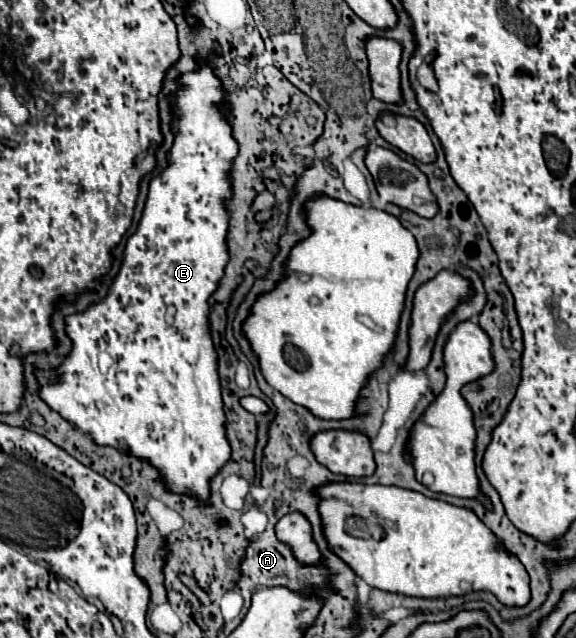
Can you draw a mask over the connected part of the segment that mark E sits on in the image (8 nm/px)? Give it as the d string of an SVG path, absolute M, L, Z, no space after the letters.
M196 59L196 63L198 67L194 71L178 77L178 87L172 91L170 111L174 117L170 129L174 143L168 155L168 167L150 181L142 219L126 243L120 271L108 295L86 311L64 319L72 351L50 373L34 369L34 375L40 383L38 397L76 425L76 429L90 435L96 445L108 445L120 453L148 461L156 467L158 481L168 491L194 497L200 505L208 505L210 479L218 475L232 455L224 429L226 413L220 393L218 353L208 325L208 299L218 289L228 263L226 235L230 217L226 201L232 199L230 171L238 155L238 145L232 137L232 125L228 121L230 105L222 81L208 61Z

